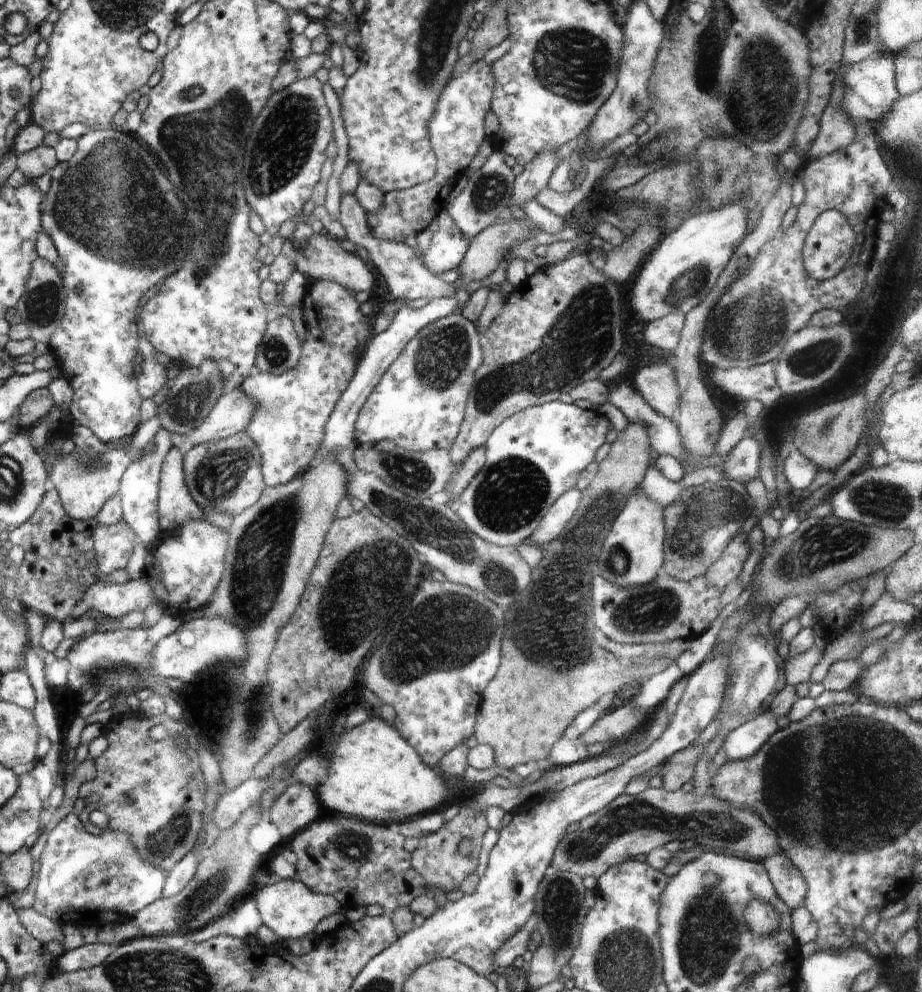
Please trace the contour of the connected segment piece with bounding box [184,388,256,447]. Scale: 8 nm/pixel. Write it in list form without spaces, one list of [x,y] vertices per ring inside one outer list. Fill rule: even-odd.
[[[239,388],[232,394],[223,394],[212,407],[206,420],[184,436],[186,446],[216,442],[220,438],[228,438],[244,431],[255,410],[255,400],[246,398],[246,394],[240,394]]]

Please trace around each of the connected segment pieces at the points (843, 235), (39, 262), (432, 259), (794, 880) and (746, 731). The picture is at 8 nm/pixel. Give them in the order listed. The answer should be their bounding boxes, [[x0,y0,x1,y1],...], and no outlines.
[[802,210,854,281],[16,258,67,344],[420,209,471,274],[762,851,808,910],[723,710,779,762]]

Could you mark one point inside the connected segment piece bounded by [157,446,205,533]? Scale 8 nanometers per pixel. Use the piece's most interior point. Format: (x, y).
(176, 506)

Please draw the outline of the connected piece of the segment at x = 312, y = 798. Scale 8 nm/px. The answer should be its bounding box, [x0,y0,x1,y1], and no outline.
[267,784,324,838]

